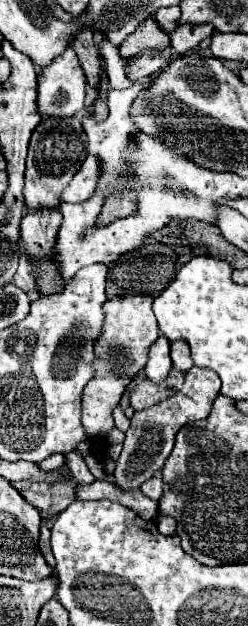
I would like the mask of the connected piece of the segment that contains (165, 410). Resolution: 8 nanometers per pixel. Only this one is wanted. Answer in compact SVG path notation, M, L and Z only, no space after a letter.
M192 367L184 375L184 387L166 401L136 413L132 417L132 425L126 431L124 449L118 457L118 465L114 471L114 485L120 489L140 489L144 481L148 481L154 473L158 473L174 447L174 437L182 425L198 419L206 419L212 411L212 403L220 393L220 377L210 373L210 369Z

